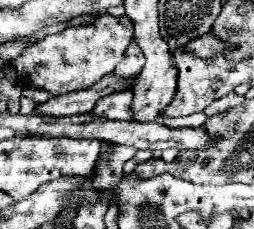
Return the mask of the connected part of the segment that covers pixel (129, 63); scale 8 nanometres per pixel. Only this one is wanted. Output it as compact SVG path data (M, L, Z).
M132 38L130 46L126 48L126 58L116 66L114 72L116 72L118 76L122 76L122 78L136 76L136 74L140 74L140 70L142 70L142 62L144 62L142 50L138 50L138 42L134 42L134 38Z

